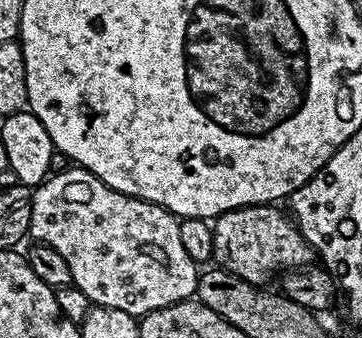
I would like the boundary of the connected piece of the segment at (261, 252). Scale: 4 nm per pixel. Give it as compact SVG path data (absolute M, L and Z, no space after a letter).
M258 204L251 208L235 208L215 217L212 224L212 260L219 267L233 272L251 284L271 285L278 273L303 269L314 260L312 247L304 241L304 235L287 211L279 212L272 204Z

